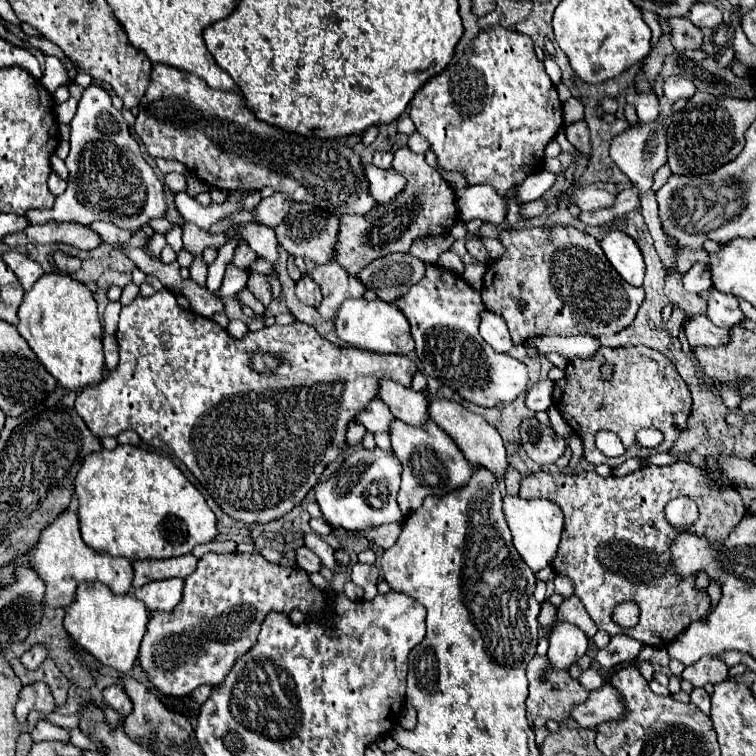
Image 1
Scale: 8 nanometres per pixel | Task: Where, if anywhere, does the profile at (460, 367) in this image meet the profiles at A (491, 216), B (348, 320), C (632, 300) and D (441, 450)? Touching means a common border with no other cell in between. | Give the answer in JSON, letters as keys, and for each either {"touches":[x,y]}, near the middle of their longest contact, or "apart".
{"A":"apart","B":{"touches":[408,325]},"C":{"touches":[481,300]},"D":"apart"}

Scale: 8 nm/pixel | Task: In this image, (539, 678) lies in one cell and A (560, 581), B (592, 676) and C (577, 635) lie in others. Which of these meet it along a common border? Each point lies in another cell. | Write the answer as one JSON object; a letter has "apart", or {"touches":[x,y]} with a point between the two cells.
{"A":"apart","B":{"touches":[581,685]},"C":{"touches":[554,666]}}

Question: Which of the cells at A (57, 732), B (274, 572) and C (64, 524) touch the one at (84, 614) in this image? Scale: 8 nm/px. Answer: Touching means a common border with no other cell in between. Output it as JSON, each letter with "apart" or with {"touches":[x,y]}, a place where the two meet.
{"A":"apart","B":{"touches":[142,636]},"C":{"touches":[100,583]}}

